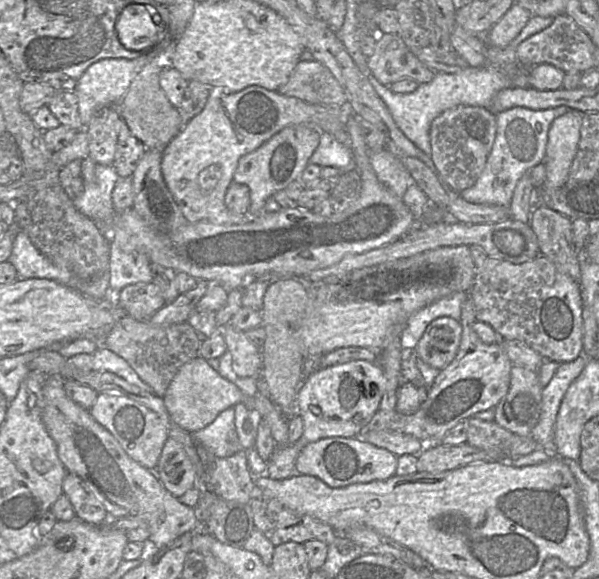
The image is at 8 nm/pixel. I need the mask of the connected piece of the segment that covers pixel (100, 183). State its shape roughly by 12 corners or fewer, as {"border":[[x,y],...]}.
{"border":[[97,164],[95,180],[73,200],[106,236],[115,214],[112,192],[122,179],[113,165]]}

